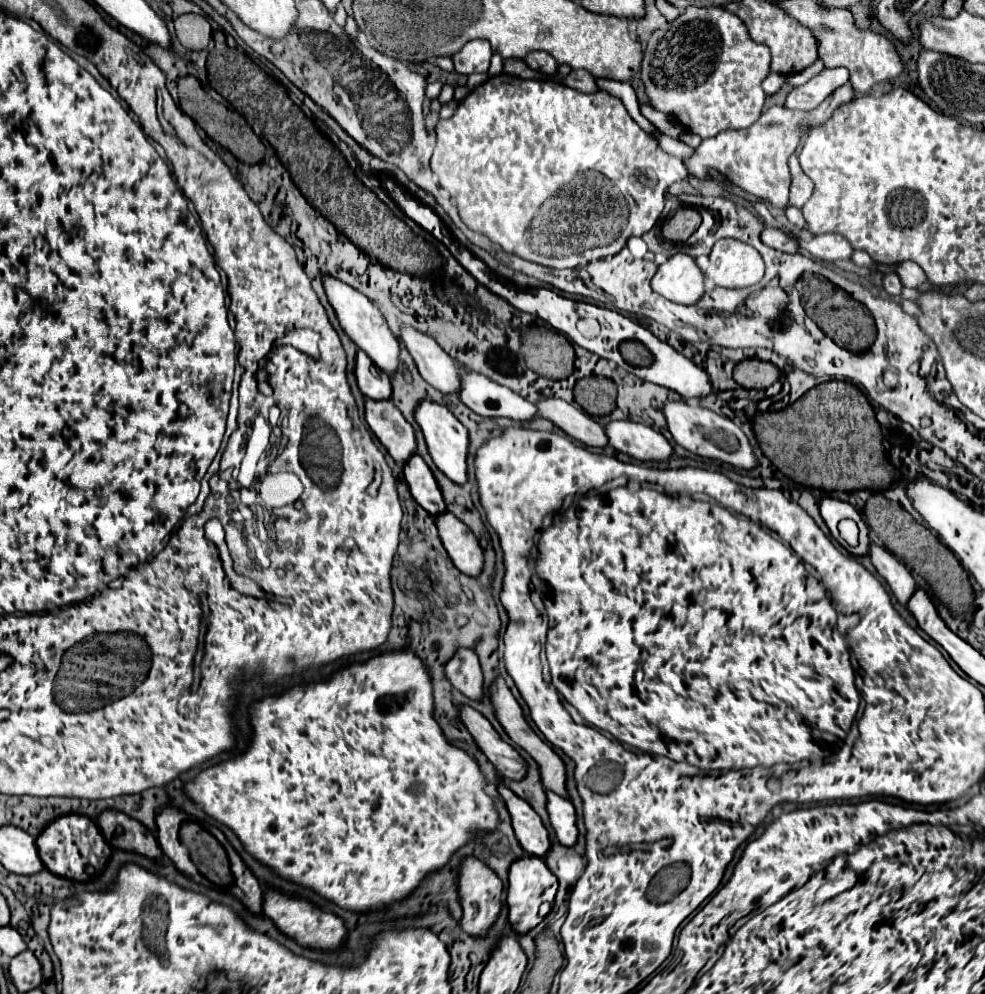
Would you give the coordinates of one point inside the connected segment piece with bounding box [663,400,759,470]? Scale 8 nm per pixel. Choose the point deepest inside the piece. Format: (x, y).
(699, 430)

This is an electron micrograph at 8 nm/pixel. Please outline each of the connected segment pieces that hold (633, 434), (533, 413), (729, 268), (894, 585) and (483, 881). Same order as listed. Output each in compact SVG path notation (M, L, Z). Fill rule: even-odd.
M615 420L605 428L605 432L615 450L629 454L635 460L665 462L673 456L673 446L667 438L649 426L631 420Z
M459 364L461 374L461 392L459 398L467 404L475 414L485 418L511 418L517 422L527 422L537 418L537 406L529 400L521 398L513 390L495 384L493 380L479 376L477 372L469 372Z
M723 238L719 240L711 254L709 254L709 268L705 270L705 276L711 278L715 282L715 286L721 286L721 288L747 288L747 286L753 286L757 284L761 278L763 278L763 272L765 272L765 264L763 264L763 258L761 254L741 242L741 240L735 240L735 238Z
M875 544L871 546L869 556L871 556L871 562L873 562L877 574L883 576L885 582L889 584L897 602L907 604L907 600L913 596L917 586L915 586L911 572L905 568L905 564L901 564L895 556L891 556L891 552L887 552L885 548L879 548Z
M477 858L463 860L461 872L459 872L459 896L461 896L461 908L463 908L461 928L469 936L483 938L489 932L489 928L497 922L503 908L501 894L503 894L503 882L497 878L497 874L493 874L493 870L487 868L487 864L483 864Z

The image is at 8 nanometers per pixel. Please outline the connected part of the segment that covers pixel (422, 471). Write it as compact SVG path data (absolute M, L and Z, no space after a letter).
M415 454L413 460L409 460L405 464L405 480L407 480L417 504L421 504L431 516L439 516L443 512L447 512L441 490L435 482L435 476L419 454Z

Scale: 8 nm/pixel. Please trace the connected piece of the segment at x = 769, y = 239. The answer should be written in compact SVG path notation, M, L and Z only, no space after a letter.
M767 226L761 232L761 242L775 248L775 250L781 250L781 252L797 252L797 242L793 238L785 236L781 230L771 228L771 226Z

